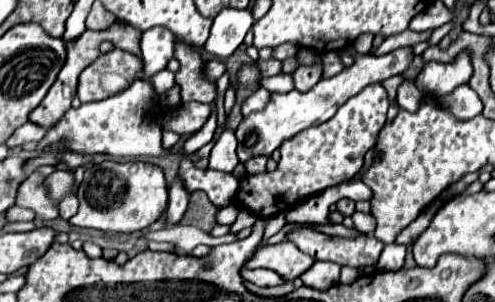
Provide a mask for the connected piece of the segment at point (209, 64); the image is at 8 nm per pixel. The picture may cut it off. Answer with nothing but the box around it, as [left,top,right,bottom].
[203,58,226,81]

